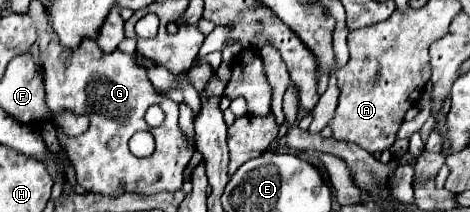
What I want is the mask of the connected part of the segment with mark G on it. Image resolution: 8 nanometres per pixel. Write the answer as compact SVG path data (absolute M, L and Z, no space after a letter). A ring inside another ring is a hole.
M51 33L49 53L43 65L45 73L45 99L51 113L57 117L63 111L75 115L87 115L91 125L81 135L67 135L55 125L57 141L75 167L77 183L89 193L101 195L123 195L143 193L153 195L159 191L177 191L183 185L183 169L194 151L184 145L187 140L179 131L179 108L165 95L155 89L147 77L147 67L137 63L139 53L103 53L95 41L85 39L77 51L61 49L55 35ZM157 103L165 114L161 127L151 129L143 115L149 105ZM137 131L149 131L155 137L155 151L149 157L135 157L129 151L129 139ZM115 139L119 143L115 145Z

